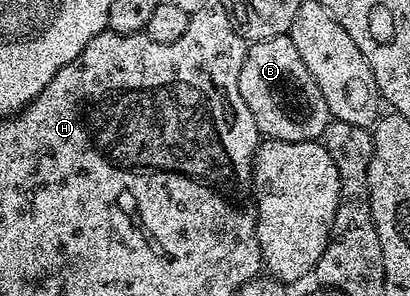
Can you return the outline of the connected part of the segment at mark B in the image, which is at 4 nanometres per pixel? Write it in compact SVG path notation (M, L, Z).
M291 34L248 43L242 73L238 73L238 89L261 136L278 141L316 141L328 128L326 97L322 97L322 89L310 77L310 69L306 69L306 61L302 61Z

